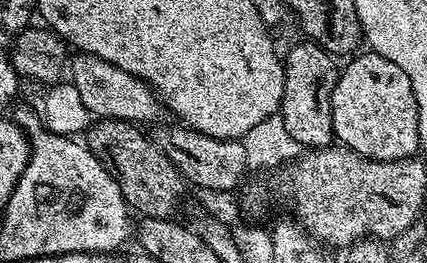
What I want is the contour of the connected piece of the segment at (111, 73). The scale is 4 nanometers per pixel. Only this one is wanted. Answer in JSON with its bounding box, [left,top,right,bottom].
[67,53,163,124]

